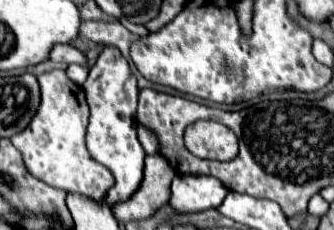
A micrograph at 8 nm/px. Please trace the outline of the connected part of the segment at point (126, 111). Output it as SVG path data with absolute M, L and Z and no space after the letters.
M105 47L97 63L91 67L83 89L87 91L87 103L91 107L91 119L87 127L87 149L91 157L105 165L115 177L115 185L105 197L105 203L109 207L115 207L115 203L127 201L143 181L145 151L137 141L135 131L135 109L139 95L137 79L131 73L129 63L121 57L121 53L115 47Z

